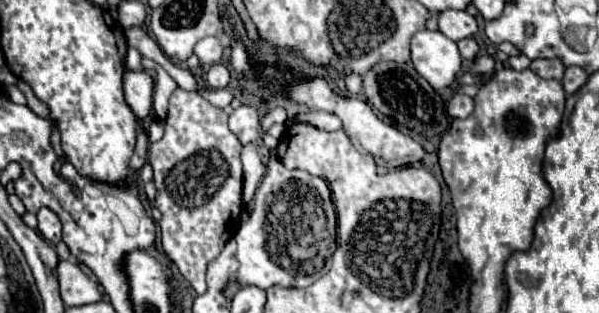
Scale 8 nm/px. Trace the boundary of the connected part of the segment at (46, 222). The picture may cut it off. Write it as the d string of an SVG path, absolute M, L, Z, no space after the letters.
M42 207L38 211L38 231L46 241L52 241L54 245L62 239L62 223L58 215L48 207Z

